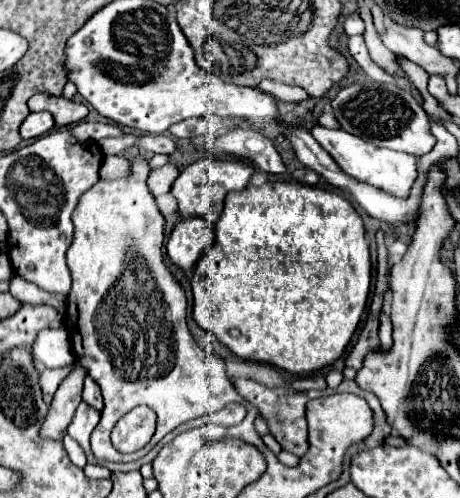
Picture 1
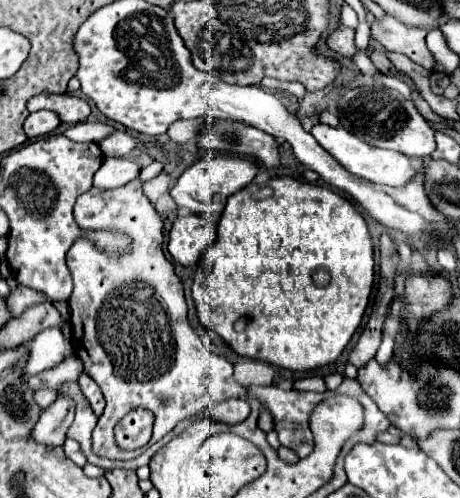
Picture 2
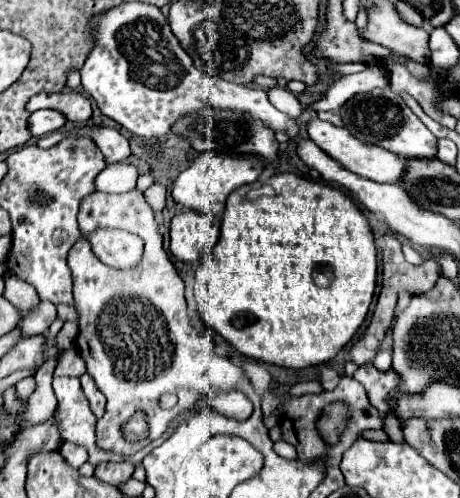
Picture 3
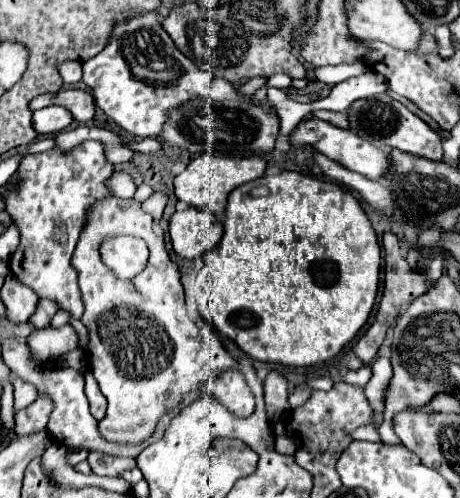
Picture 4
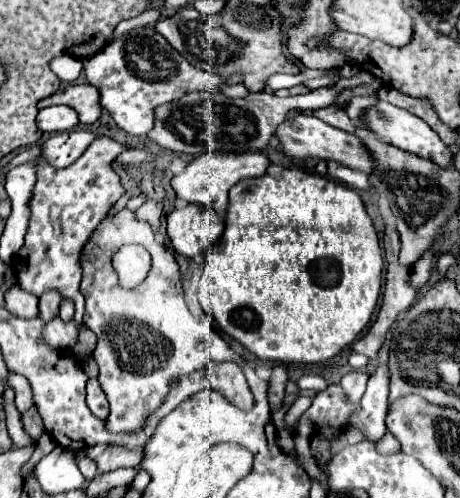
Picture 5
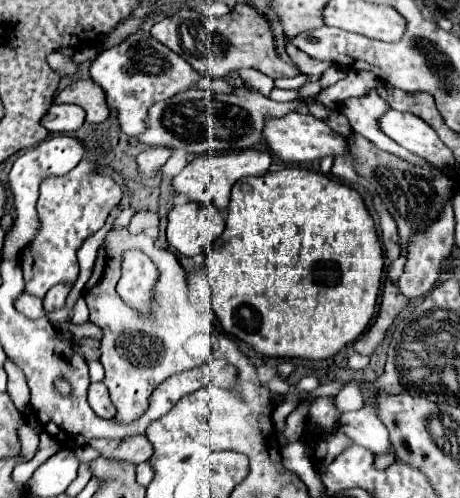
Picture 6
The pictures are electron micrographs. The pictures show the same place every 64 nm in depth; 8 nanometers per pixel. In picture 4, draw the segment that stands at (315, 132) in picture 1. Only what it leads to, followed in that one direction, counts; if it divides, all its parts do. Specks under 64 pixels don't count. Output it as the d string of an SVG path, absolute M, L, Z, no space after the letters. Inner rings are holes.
M306 118L306 120L302 120L290 132L290 144L294 148L310 148L310 150L316 150L316 152L328 156L330 160L336 160L338 164L346 166L348 170L354 170L354 172L364 174L370 180L382 178L382 174L390 168L390 158L388 158L388 154L384 150L380 150L378 146L374 146L368 140L362 140L360 136L352 134L350 130L336 128L336 126L332 126L332 124L324 122L324 120L318 120L318 118Z

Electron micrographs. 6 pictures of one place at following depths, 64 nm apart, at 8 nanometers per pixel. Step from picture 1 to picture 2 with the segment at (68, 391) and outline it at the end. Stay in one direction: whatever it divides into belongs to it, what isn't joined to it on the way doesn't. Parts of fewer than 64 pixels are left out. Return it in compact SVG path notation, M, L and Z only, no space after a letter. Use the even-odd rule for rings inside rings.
M58 398L32 428L32 438L38 444L62 446L66 440L66 430L74 420L74 402L68 398Z

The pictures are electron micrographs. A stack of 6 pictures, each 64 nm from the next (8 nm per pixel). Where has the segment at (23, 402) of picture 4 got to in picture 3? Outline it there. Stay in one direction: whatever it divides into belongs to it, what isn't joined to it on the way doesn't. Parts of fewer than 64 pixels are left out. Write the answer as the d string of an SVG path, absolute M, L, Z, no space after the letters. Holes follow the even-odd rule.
M32 376L30 378L24 378L14 388L16 388L16 396L20 396L20 400L26 402L26 398L36 390L36 380Z

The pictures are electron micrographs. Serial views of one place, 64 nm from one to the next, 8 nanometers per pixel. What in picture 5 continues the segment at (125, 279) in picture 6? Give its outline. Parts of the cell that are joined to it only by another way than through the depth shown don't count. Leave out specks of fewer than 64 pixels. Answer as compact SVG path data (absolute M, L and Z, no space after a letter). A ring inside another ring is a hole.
M130 244L130 246L122 246L116 254L114 254L114 270L118 274L118 284L124 290L134 290L138 288L148 272L150 272L152 264L150 264L150 256L148 252L138 246L138 244Z

